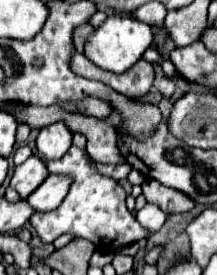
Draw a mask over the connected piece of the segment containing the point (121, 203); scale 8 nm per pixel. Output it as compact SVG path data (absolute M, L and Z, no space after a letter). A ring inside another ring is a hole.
M75 145L69 147L69 151L57 159L57 161L45 161L49 173L55 175L67 175L71 177L71 187L67 197L63 199L63 203L49 211L49 213L37 213L31 217L31 225L35 227L35 231L39 233L39 237L45 243L53 243L59 235L63 233L71 233L75 237L87 239L91 241L99 251L113 251L117 253L119 249L137 243L139 239L147 239L151 237L151 231L145 229L135 215L125 207L125 189L111 177L99 175L97 171L89 169L87 157L85 153L81 153L81 149L77 149ZM79 227L79 231L77 231Z

